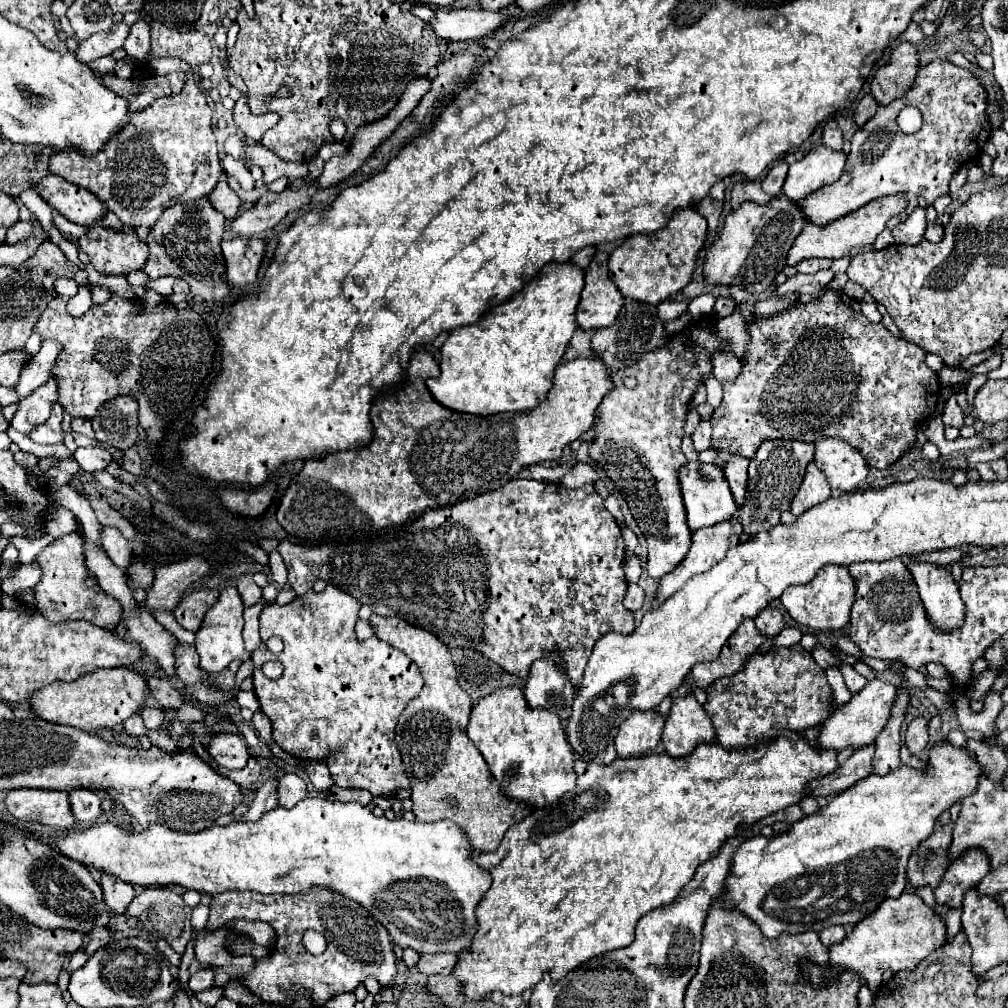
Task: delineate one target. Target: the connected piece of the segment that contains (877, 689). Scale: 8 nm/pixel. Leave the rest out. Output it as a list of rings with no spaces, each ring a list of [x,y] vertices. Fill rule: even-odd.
[[[870,680],[860,692],[856,692],[848,704],[836,708],[832,716],[828,716],[820,724],[818,734],[818,748],[820,750],[844,750],[844,748],[862,748],[866,744],[872,744],[876,736],[882,732],[882,728],[888,722],[892,704],[896,700],[896,686],[882,680]]]

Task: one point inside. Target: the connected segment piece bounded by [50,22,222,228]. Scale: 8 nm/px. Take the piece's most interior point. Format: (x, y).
(168, 152)

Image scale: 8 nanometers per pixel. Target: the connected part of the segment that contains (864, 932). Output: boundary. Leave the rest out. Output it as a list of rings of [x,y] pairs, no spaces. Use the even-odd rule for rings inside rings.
[[[902,892],[898,898],[884,900],[884,904],[880,904],[880,908],[872,912],[872,916],[860,920],[842,942],[830,944],[830,964],[818,966],[804,960],[804,964],[800,964],[800,970],[808,978],[808,982],[816,986],[830,984],[830,980],[840,976],[844,970],[856,972],[866,980],[868,988],[876,992],[880,988],[880,978],[886,970],[892,970],[896,974],[900,970],[916,968],[920,960],[924,960],[946,942],[944,936],[944,920],[932,908],[928,908],[914,892]]]

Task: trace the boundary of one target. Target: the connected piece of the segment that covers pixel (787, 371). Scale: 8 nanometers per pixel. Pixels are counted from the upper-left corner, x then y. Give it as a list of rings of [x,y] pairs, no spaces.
[[[824,290],[818,298],[814,298],[812,302],[808,304],[802,304],[802,306],[792,306],[784,312],[780,312],[778,316],[774,318],[762,318],[762,320],[754,320],[750,322],[748,326],[748,332],[750,332],[750,346],[748,346],[748,352],[746,352],[746,358],[744,358],[744,366],[742,366],[742,372],[738,376],[736,382],[728,382],[724,384],[724,400],[722,404],[714,410],[712,414],[712,428],[714,428],[714,434],[712,434],[712,446],[720,450],[720,456],[714,460],[714,464],[718,466],[724,466],[726,460],[734,454],[734,452],[740,452],[742,456],[746,458],[752,458],[760,446],[762,440],[766,438],[784,438],[784,440],[802,440],[802,442],[816,442],[820,438],[828,438],[828,436],[836,436],[836,438],[842,438],[846,440],[850,446],[854,446],[862,456],[864,460],[868,462],[868,466],[874,466],[878,470],[884,470],[886,466],[890,466],[894,460],[898,460],[914,442],[916,442],[916,426],[920,422],[924,422],[930,414],[934,414],[936,406],[938,406],[938,396],[940,396],[940,382],[938,382],[938,376],[934,370],[930,370],[926,366],[926,354],[922,352],[920,346],[916,344],[910,344],[902,338],[896,338],[892,336],[886,326],[882,324],[872,324],[860,310],[860,304],[852,298],[848,298],[846,302],[846,294],[842,290]]]

